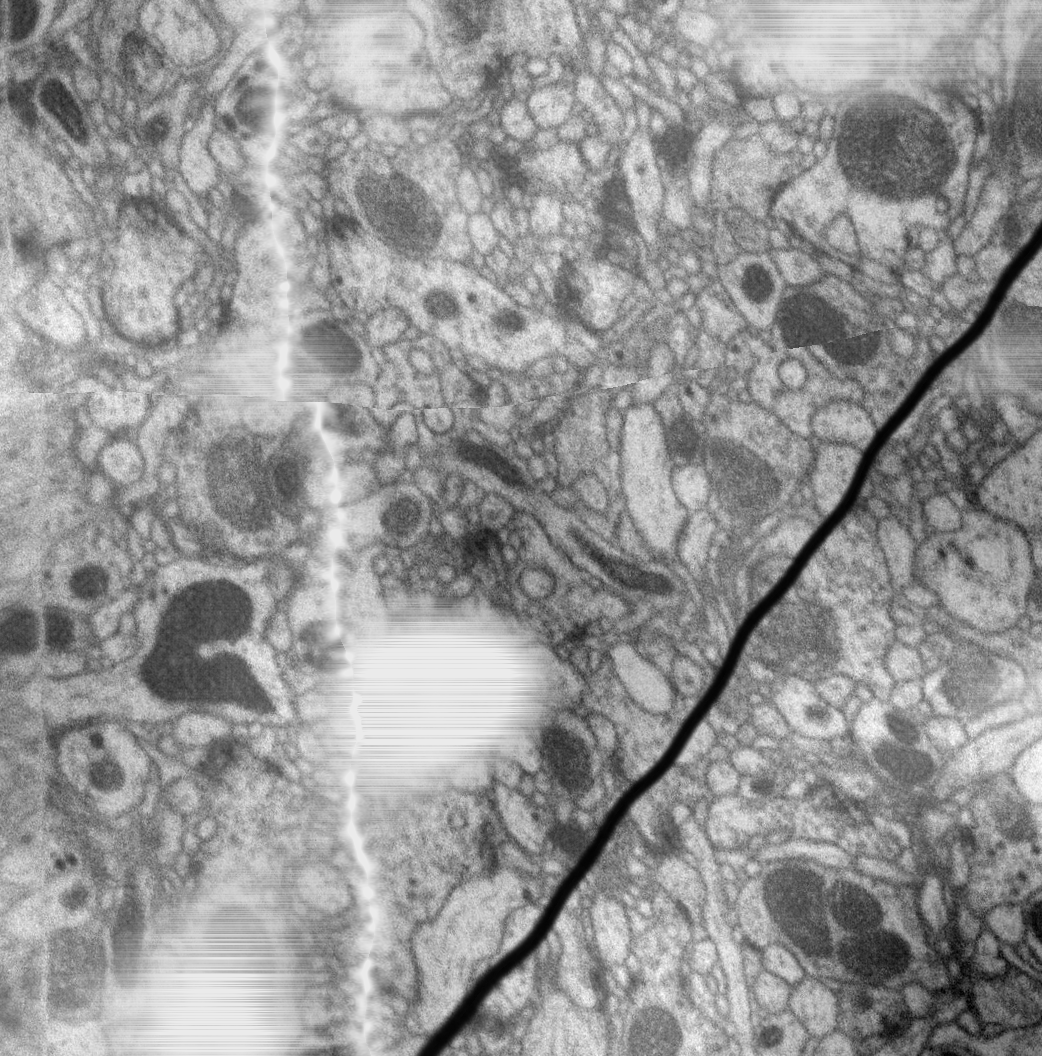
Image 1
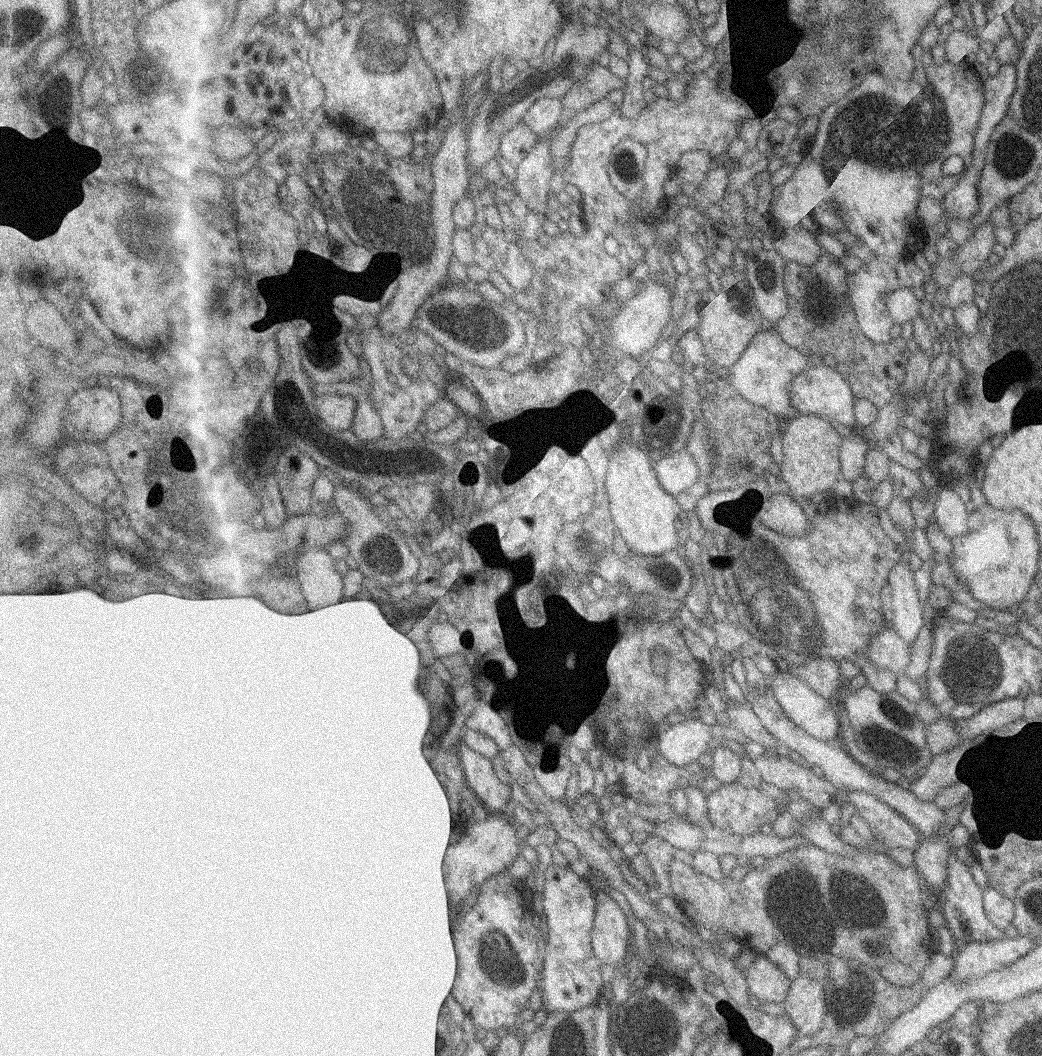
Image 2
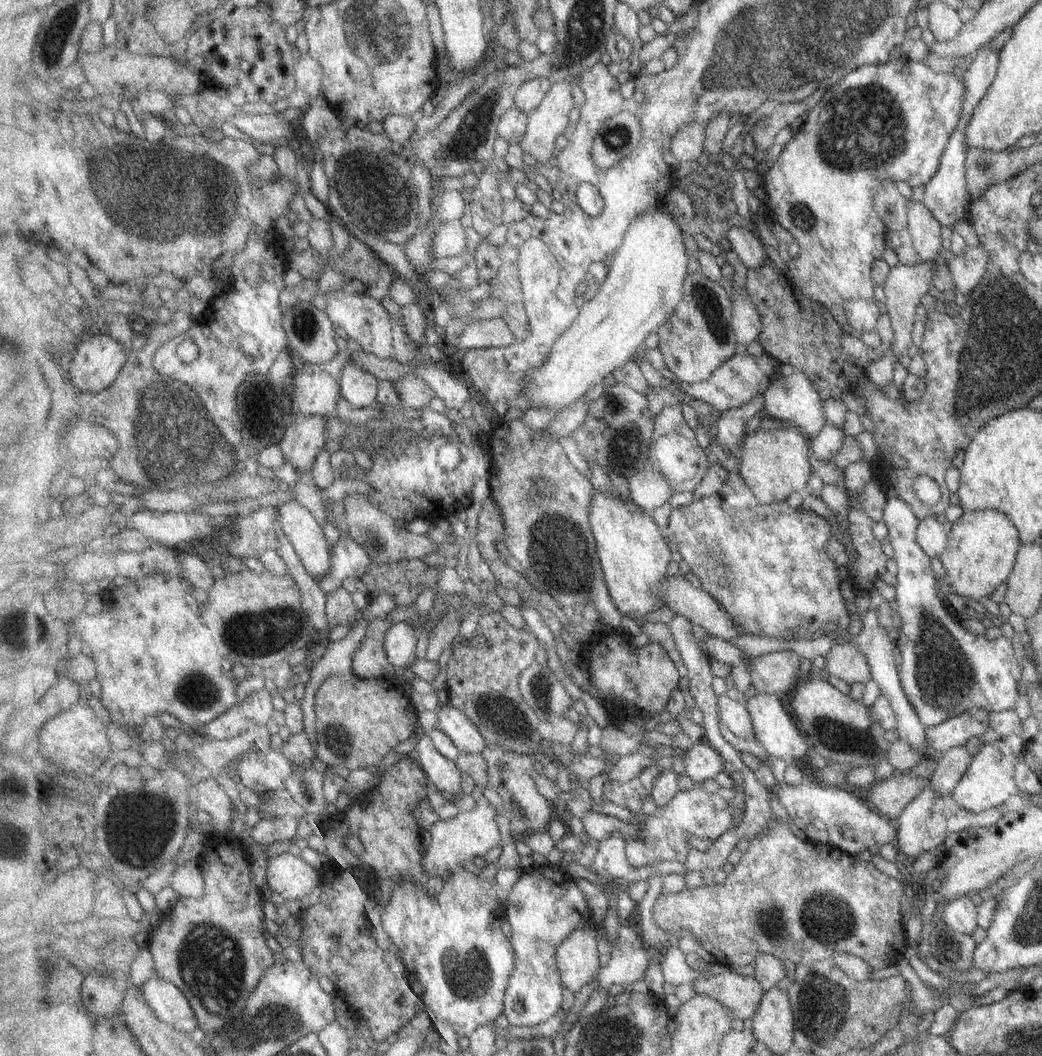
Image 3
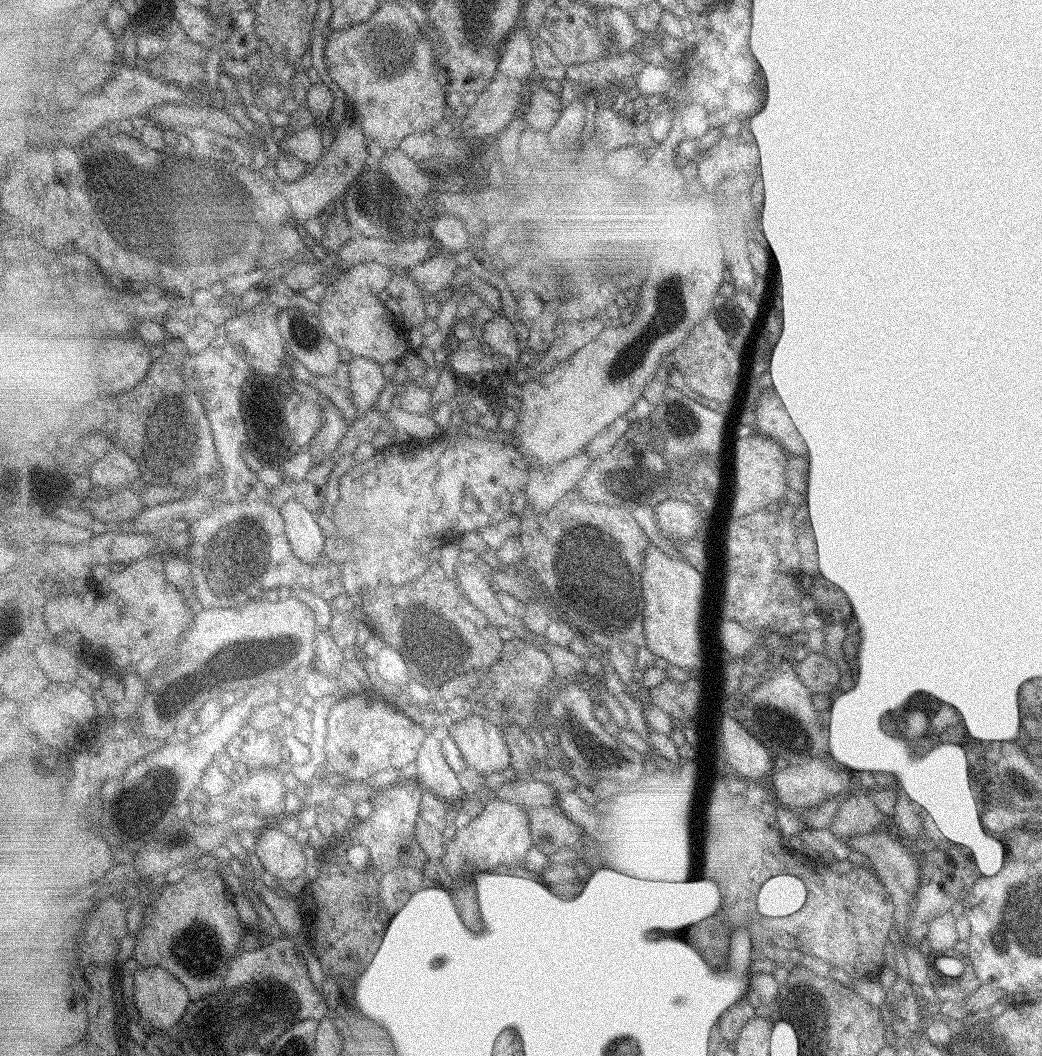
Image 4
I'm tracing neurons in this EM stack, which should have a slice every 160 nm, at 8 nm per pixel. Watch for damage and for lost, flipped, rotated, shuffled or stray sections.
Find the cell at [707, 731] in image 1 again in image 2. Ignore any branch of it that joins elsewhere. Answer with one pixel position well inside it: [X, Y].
[684, 743]

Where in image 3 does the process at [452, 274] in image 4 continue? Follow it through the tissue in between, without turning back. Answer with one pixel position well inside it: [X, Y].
[451, 240]

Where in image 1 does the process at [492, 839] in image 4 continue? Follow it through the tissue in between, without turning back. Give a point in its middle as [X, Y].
[471, 929]

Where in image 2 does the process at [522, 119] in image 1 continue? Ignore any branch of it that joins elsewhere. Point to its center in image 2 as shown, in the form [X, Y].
[516, 145]

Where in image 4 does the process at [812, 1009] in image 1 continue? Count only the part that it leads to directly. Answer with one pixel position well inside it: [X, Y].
[759, 1051]

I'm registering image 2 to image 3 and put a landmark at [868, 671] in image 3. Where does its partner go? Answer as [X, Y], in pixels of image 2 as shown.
[891, 663]

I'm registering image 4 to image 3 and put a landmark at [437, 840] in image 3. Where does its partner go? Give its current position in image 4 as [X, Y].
[458, 859]

